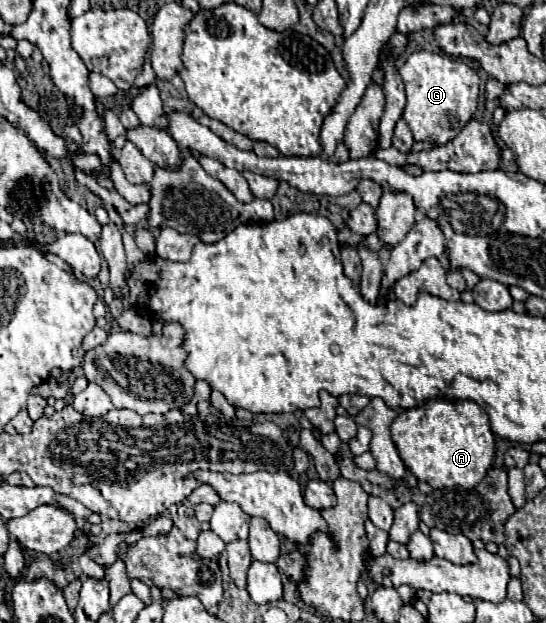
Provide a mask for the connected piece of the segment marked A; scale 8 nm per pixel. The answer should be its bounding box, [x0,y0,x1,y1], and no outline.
[390,399,494,489]

